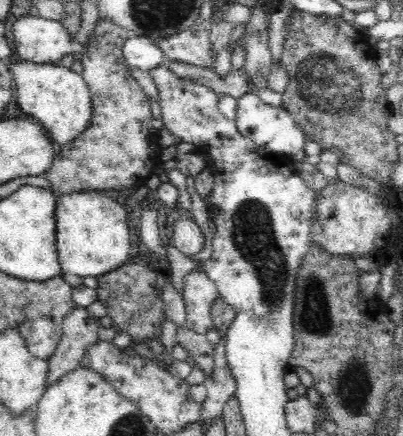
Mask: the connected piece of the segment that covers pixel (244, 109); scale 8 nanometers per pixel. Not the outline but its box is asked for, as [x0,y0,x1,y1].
[236,91,306,161]

